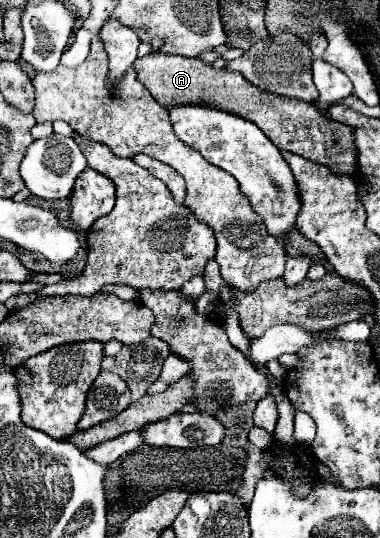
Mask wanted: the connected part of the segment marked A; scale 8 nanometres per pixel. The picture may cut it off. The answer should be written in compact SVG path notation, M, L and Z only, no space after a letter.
M154 52L138 58L134 62L134 68L138 72L138 80L142 80L142 84L164 108L170 108L174 104L206 104L224 112L232 112L254 122L280 150L290 150L306 160L324 164L334 174L346 174L354 178L354 174L358 172L354 130L324 116L314 104L264 92L260 88L254 88L248 80L244 82L242 74L226 68L214 68L196 58Z

